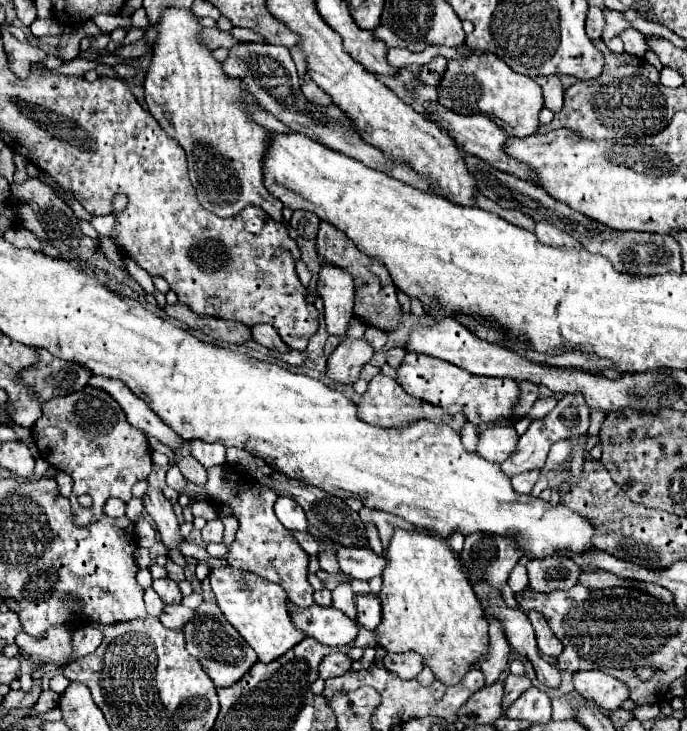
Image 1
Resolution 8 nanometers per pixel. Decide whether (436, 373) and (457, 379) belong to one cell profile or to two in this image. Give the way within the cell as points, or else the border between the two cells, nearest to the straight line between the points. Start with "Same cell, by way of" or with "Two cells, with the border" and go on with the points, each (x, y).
Same cell, by way of (447, 376)

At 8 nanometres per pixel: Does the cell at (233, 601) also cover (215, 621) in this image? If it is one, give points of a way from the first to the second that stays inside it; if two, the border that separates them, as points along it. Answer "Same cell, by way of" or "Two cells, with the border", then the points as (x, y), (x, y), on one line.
Two cells, with the border (216, 603), (222, 610), (224, 617), (230, 622), (230, 625), (239, 633), (239, 636), (242, 636), (246, 643), (254, 649), (259, 660)

